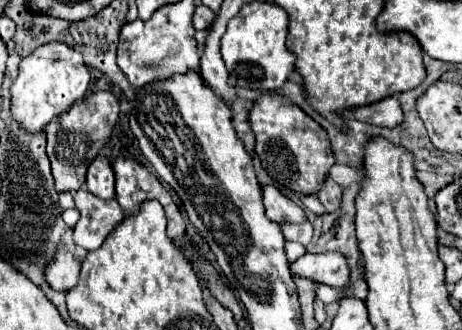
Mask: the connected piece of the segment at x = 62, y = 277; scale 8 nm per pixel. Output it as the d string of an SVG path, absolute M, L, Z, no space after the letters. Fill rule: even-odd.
M59 250L53 264L47 268L47 282L55 290L69 290L77 284L81 262L67 250Z

